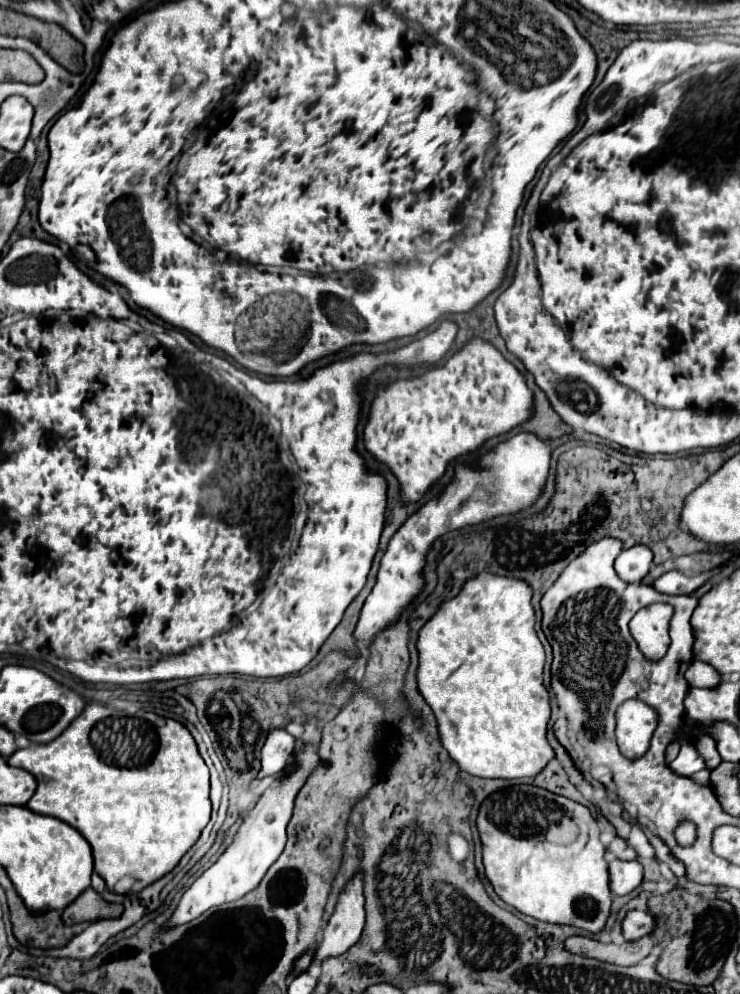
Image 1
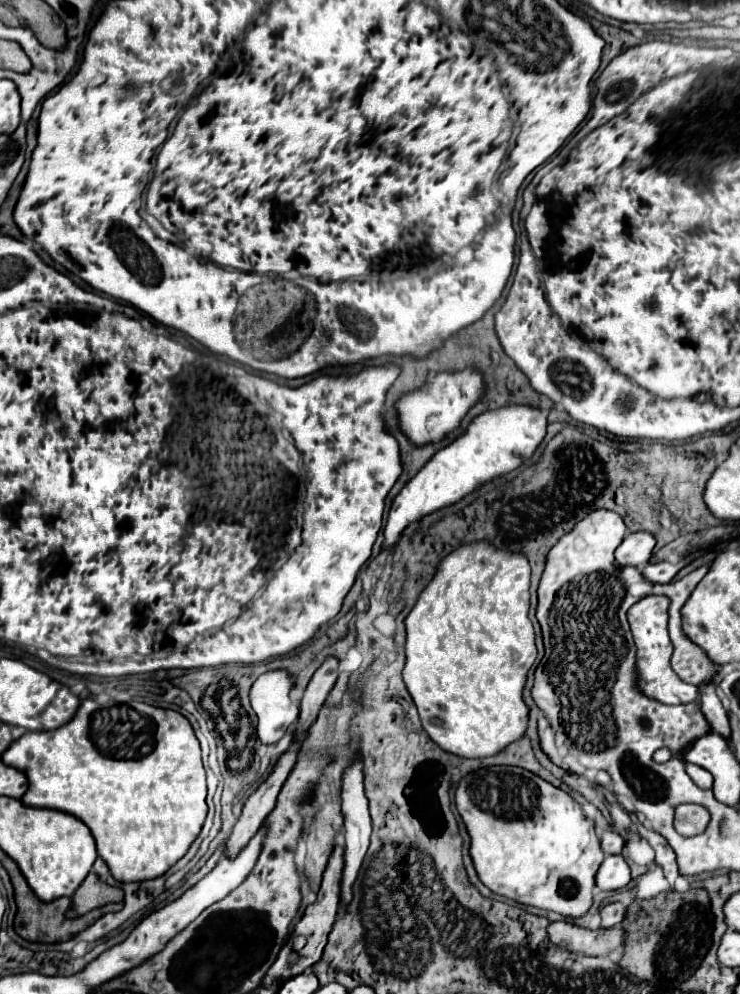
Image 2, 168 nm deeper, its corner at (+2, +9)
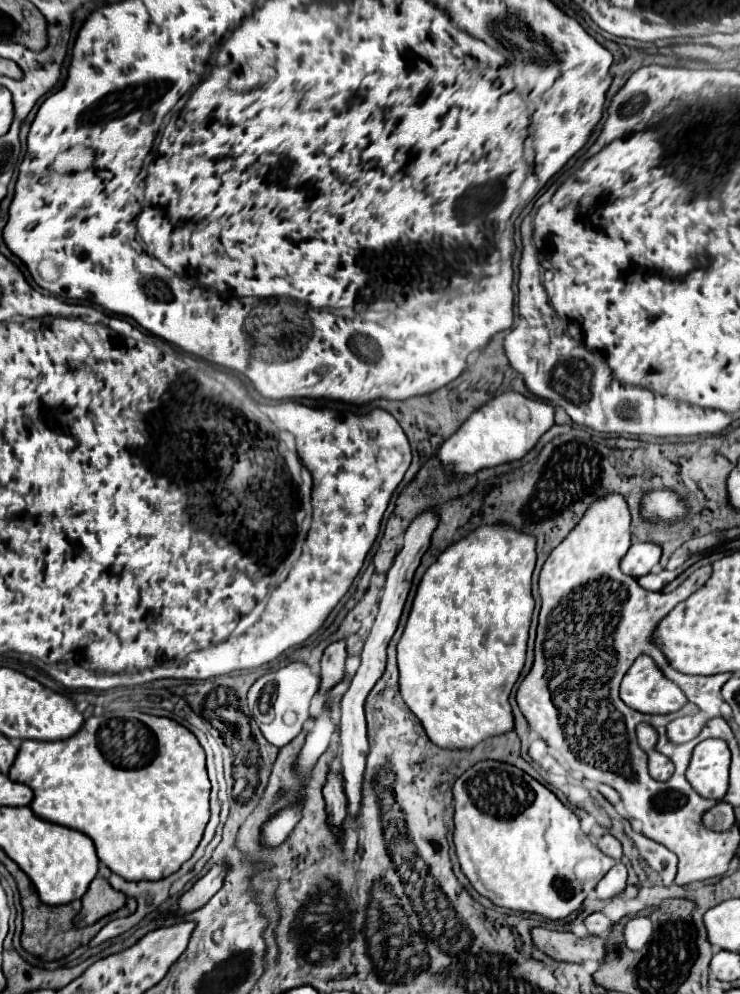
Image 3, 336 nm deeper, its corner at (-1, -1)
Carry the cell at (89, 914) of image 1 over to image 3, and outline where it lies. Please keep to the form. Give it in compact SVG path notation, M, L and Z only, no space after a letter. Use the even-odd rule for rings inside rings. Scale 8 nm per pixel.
M96 877L86 895L82 897L82 909L80 913L76 915L74 923L78 927L86 927L86 925L92 925L96 923L98 919L102 919L104 915L110 915L114 911L118 911L120 907L126 905L126 895L112 889L110 883L102 877ZM120 899L120 901L118 901Z

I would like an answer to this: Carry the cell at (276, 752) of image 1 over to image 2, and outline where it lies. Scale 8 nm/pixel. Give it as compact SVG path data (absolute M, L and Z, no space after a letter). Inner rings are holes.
M285 669L267 671L255 679L249 691L251 707L257 713L257 735L265 745L277 743L299 717L299 707L291 701L293 679Z

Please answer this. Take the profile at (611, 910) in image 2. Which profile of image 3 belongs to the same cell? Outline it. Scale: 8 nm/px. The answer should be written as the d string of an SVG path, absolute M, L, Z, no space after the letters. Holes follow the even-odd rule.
M592 913L584 919L584 925L590 935L606 935L612 927L612 921L604 913Z

